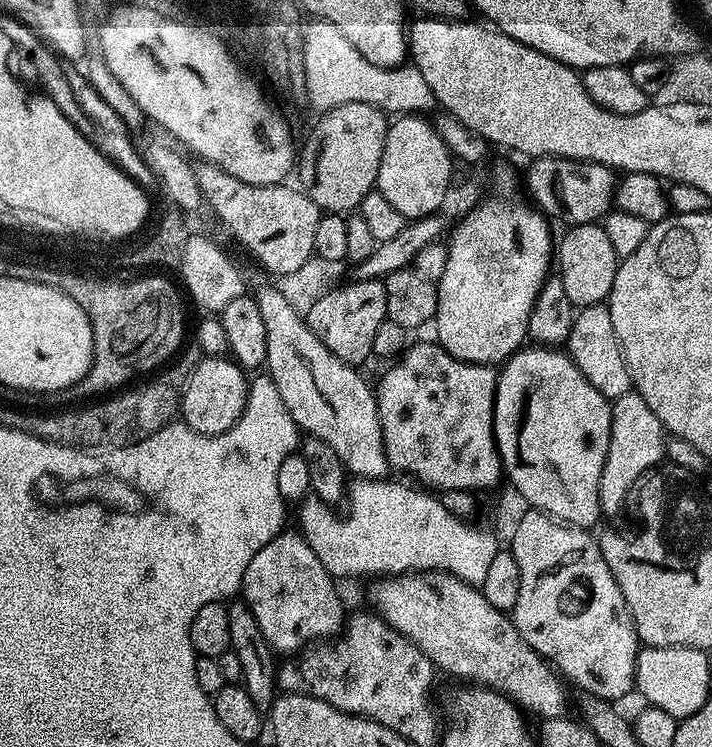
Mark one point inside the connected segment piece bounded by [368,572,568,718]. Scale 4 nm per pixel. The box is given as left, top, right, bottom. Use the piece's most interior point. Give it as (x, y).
(448, 619)

